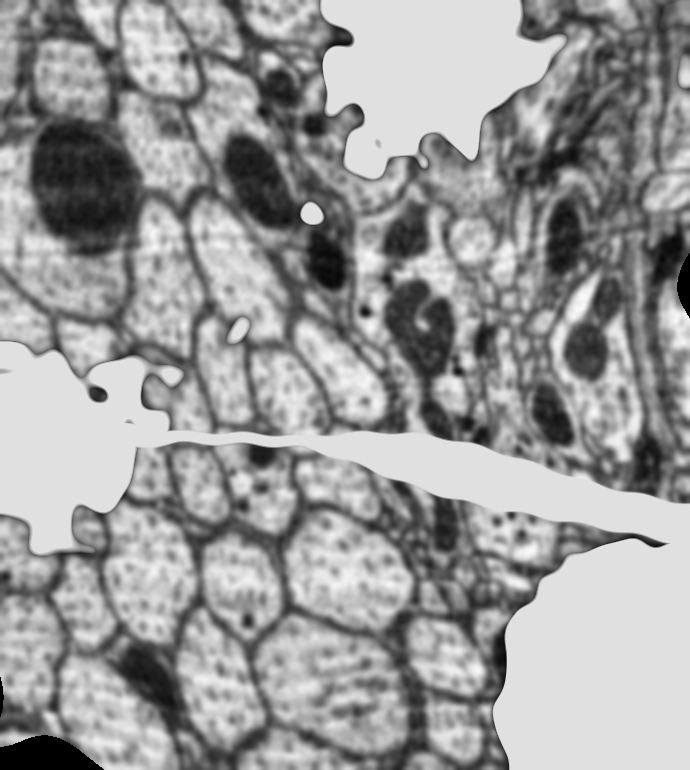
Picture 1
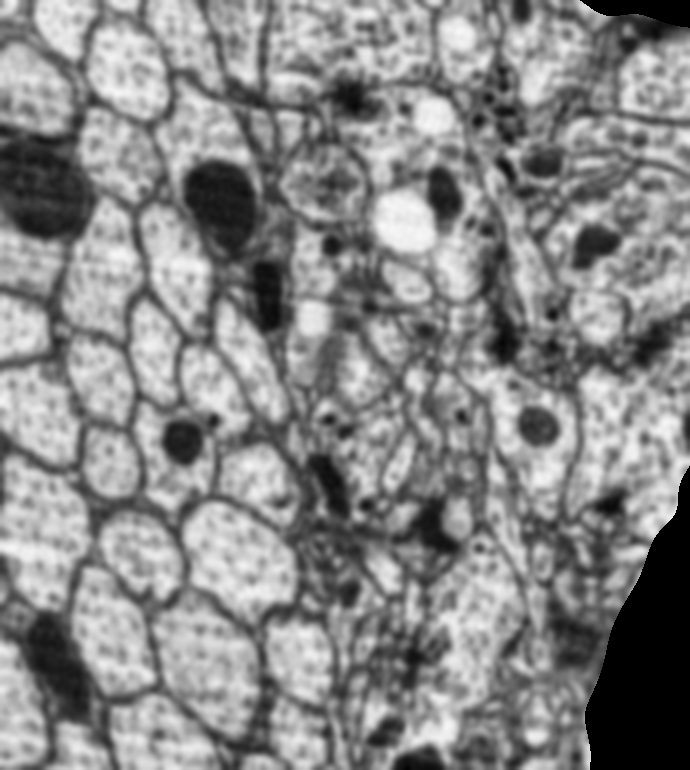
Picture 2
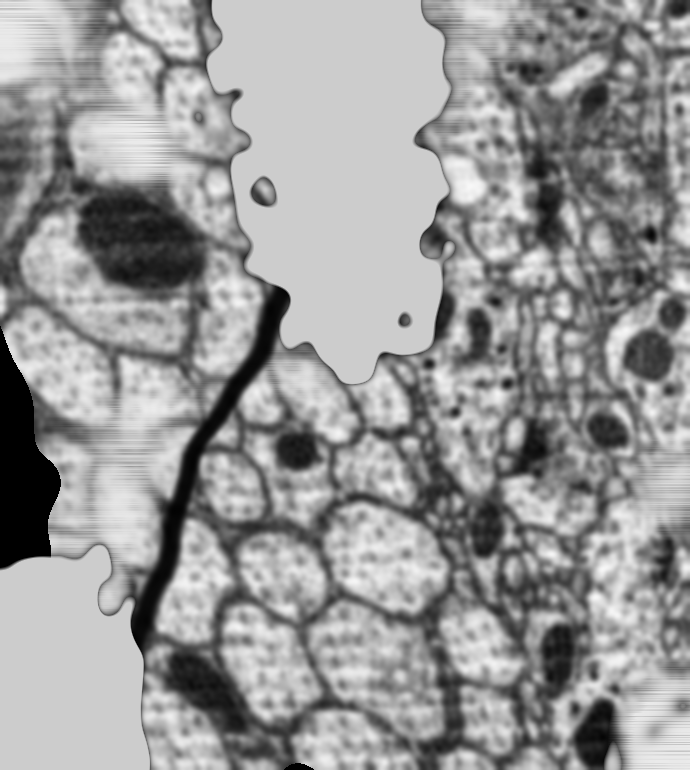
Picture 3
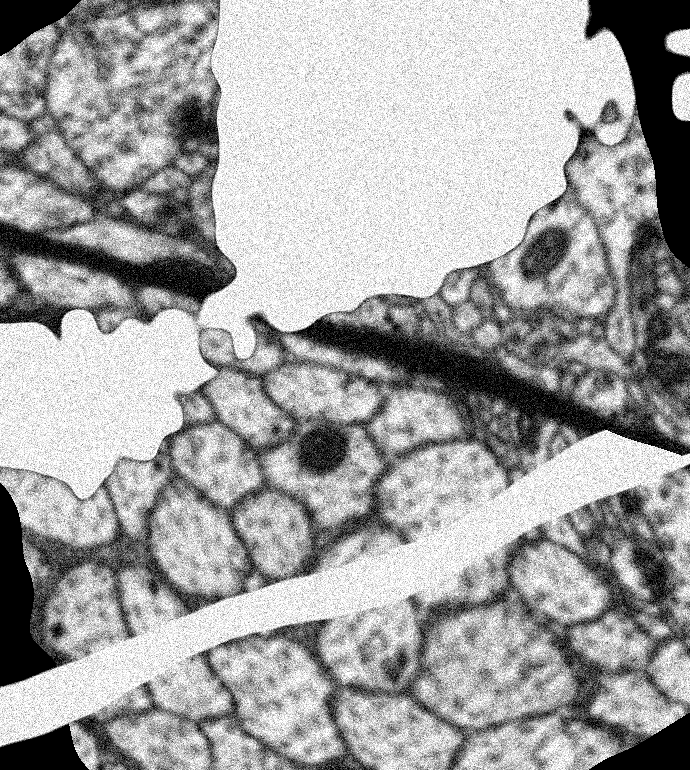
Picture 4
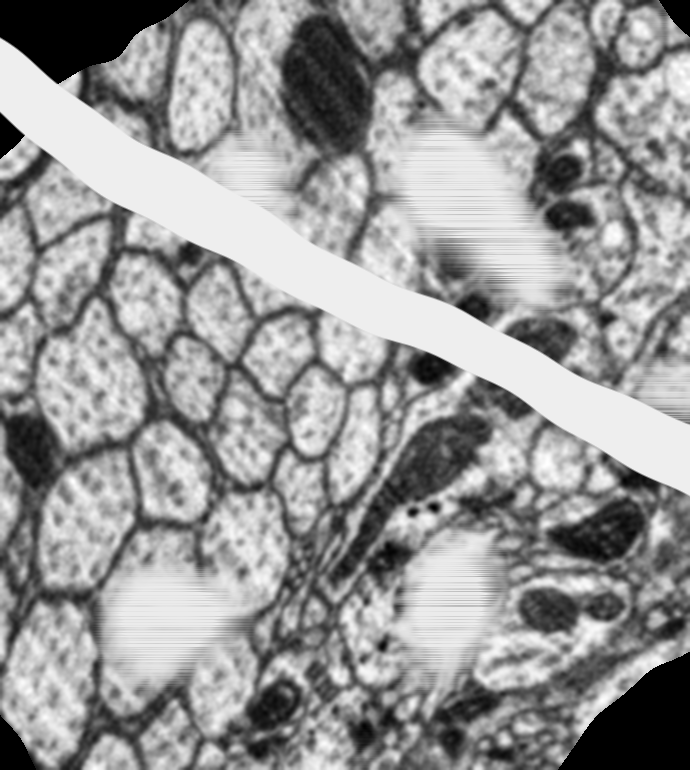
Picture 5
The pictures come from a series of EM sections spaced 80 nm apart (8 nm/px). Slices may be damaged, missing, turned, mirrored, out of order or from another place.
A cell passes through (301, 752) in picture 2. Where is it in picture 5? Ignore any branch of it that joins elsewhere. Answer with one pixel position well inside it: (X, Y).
(169, 745)

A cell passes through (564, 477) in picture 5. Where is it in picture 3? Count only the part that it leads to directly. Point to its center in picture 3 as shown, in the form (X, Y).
(499, 243)

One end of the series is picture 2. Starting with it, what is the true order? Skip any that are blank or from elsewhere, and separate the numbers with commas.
2, 4, 3, 1, 5

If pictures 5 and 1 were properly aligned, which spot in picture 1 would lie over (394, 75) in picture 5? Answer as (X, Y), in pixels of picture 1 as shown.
(131, 113)

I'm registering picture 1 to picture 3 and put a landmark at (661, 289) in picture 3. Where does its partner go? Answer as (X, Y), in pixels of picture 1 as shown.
(600, 276)

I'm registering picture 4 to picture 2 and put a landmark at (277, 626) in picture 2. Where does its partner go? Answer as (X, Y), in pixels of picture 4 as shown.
(512, 571)

